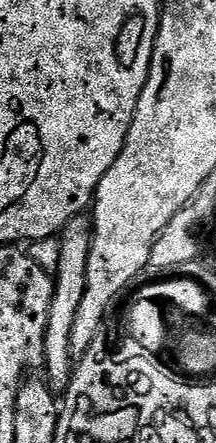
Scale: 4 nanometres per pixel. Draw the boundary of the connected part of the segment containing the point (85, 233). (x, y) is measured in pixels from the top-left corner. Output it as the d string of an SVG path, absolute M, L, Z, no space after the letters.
M81 214L72 219L59 233L60 253L56 256L54 267L54 298L50 298L50 318L46 326L46 342L44 343L43 367L48 368L47 379L56 390L67 389L72 381L74 357L70 350L70 330L74 330L74 318L78 314L78 306L82 306L82 294L86 294L86 266L90 262L90 246L92 245L92 221Z

